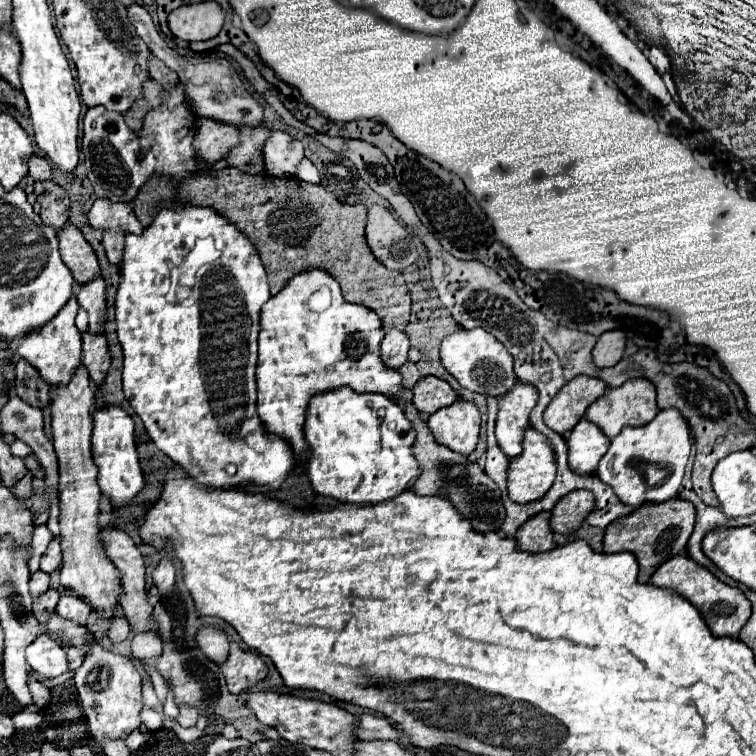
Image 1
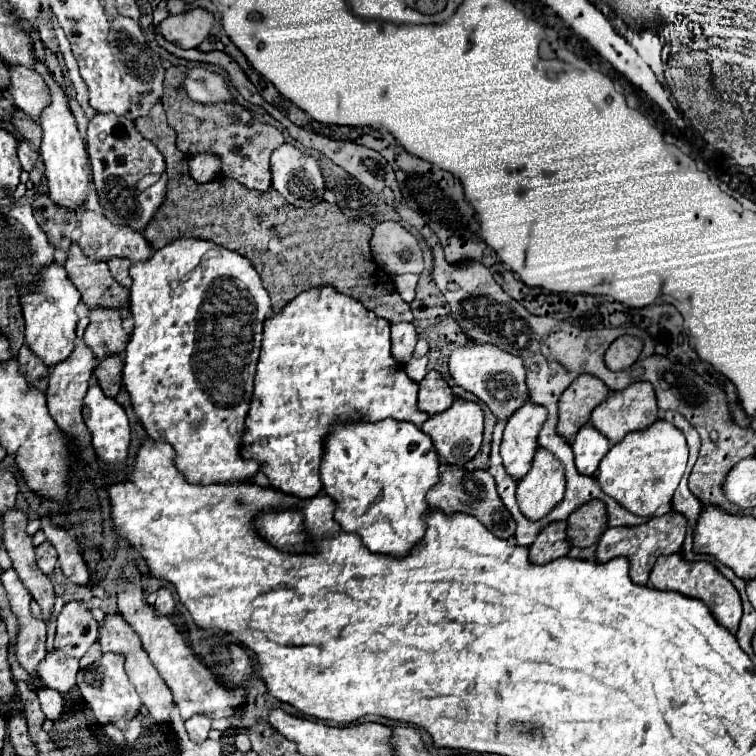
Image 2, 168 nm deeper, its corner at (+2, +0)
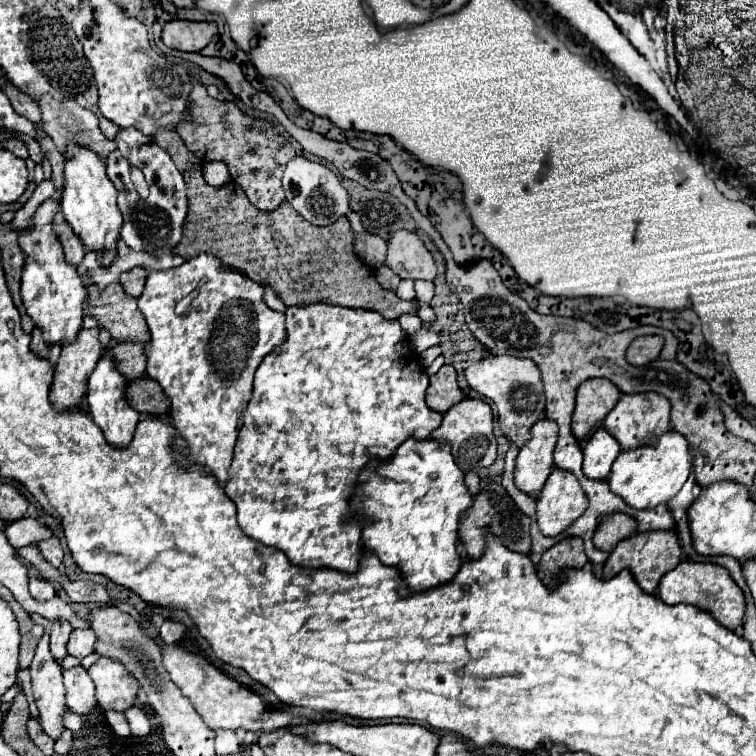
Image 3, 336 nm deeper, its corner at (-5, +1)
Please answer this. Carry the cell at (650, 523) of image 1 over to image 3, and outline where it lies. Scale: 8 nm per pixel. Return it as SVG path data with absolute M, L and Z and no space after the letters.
M675 529L669 531L647 531L647 533L637 533L629 539L623 539L621 543L617 543L617 549L613 549L609 553L609 559L603 563L603 579L613 577L615 573L619 573L621 569L629 569L637 581L637 585L645 591L645 593L655 593L659 579L675 569L681 561L681 545L679 545L679 537Z

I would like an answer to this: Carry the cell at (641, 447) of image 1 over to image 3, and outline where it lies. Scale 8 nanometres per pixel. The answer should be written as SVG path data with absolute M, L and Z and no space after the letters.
M667 431L657 437L653 445L641 445L637 449L621 451L609 473L609 487L613 493L625 499L627 505L635 509L653 509L667 503L677 495L691 473L691 451L687 439L677 431Z

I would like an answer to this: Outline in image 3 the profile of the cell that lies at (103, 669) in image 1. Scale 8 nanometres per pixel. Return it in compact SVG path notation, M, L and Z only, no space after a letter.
M101 657L93 667L89 667L89 675L95 681L95 697L101 709L127 711L137 703L139 683L125 671L123 663Z

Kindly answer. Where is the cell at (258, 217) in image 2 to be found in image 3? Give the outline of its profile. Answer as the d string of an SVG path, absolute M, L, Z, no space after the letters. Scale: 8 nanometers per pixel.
M161 129L155 135L157 145L165 149L171 159L175 161L177 169L181 171L185 185L187 185L187 199L189 199L189 211L185 219L185 231L181 243L175 247L175 253L183 259L195 257L201 251L211 251L211 255L219 257L229 267L243 271L247 277L261 285L269 285L277 297L285 303L285 307L295 305L309 305L309 303L329 303L329 305L343 305L343 307L361 307L381 313L385 319L399 319L403 313L417 313L417 301L405 301L399 299L393 291L383 289L375 279L375 269L369 267L357 253L355 253L355 233L351 229L351 223L343 217L337 219L337 223L331 223L329 227L315 227L313 223L301 219L293 207L283 201L277 211L261 211L249 199L245 197L245 191L237 187L237 183L227 183L223 187L209 187L203 179L203 161L195 154L189 153L185 143L179 139L179 135L173 129Z

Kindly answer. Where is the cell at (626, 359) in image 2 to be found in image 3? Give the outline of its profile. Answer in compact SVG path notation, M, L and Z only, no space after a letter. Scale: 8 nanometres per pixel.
M643 335L643 337L637 337L629 345L629 349L625 353L625 359L631 365L647 365L649 361L657 359L661 347L663 347L663 337L659 337L659 335Z

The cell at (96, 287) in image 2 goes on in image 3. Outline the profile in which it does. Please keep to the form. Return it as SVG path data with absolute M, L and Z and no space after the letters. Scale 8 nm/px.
M83 273L89 291L89 315L99 321L99 327L107 329L117 341L139 341L149 339L147 323L137 307L137 299L127 295L121 283L111 283L105 289L93 287L89 275Z

